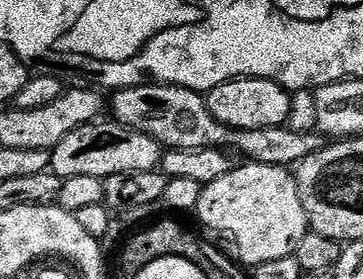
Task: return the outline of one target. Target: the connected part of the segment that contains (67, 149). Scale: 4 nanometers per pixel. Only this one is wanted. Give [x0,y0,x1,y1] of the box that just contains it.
[49,119,163,179]

